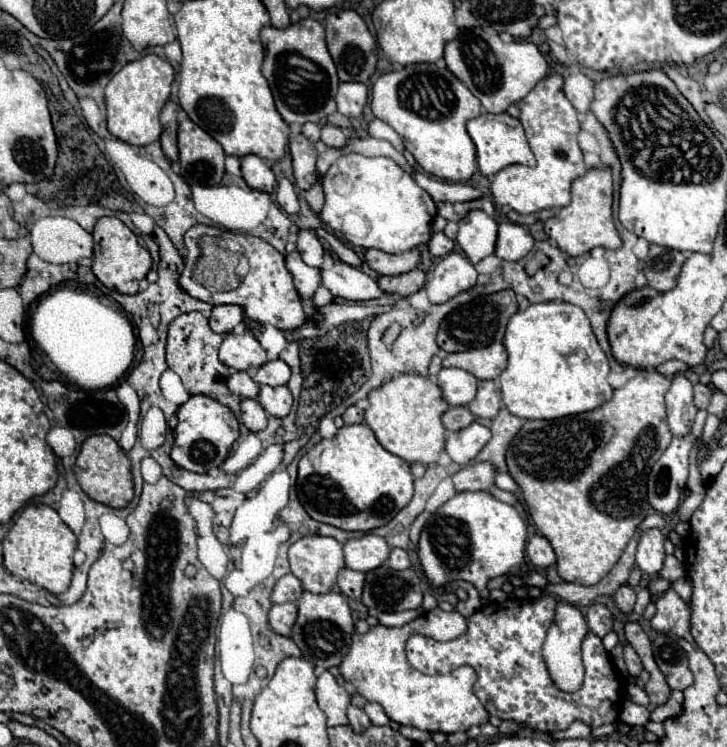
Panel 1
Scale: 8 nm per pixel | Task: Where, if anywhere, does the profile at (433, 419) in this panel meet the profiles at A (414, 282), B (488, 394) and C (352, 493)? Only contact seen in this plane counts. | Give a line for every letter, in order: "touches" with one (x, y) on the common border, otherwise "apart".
A: apart
B: apart
C: touches (383, 446)

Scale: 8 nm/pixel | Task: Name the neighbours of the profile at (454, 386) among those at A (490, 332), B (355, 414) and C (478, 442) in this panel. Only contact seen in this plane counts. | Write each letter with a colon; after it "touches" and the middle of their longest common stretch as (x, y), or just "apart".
A: apart
B: apart
C: apart

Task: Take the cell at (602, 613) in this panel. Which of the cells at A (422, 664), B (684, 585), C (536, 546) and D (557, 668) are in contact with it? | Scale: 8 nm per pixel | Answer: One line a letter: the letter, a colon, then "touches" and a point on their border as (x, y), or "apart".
A: touches (595, 634)
B: apart
C: apart
D: touches (586, 623)

